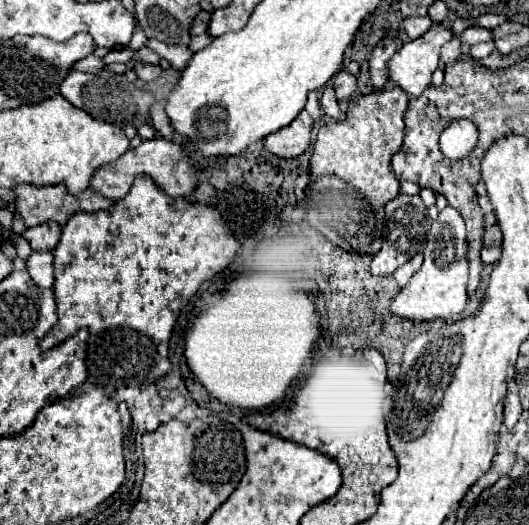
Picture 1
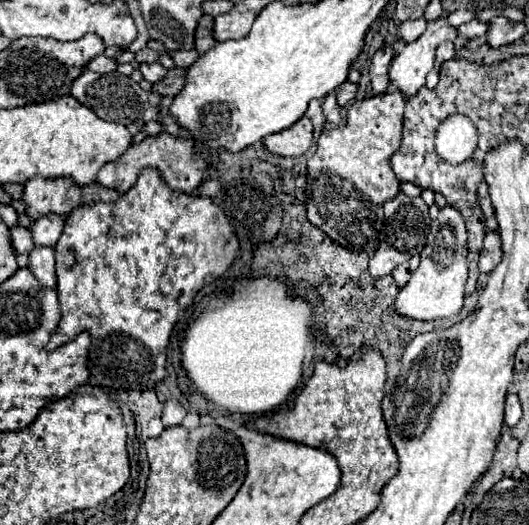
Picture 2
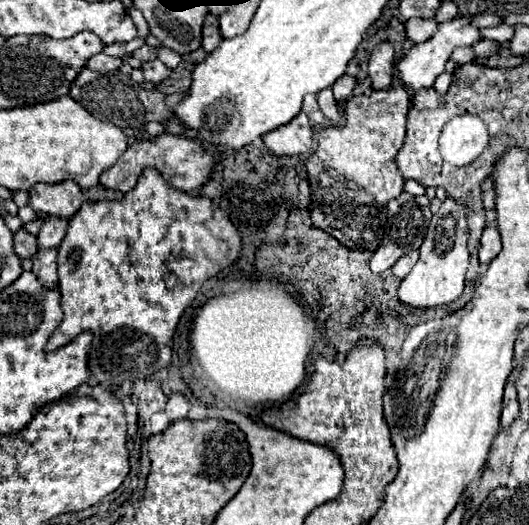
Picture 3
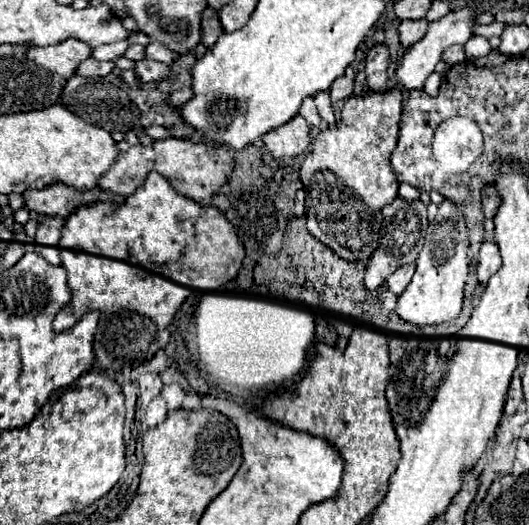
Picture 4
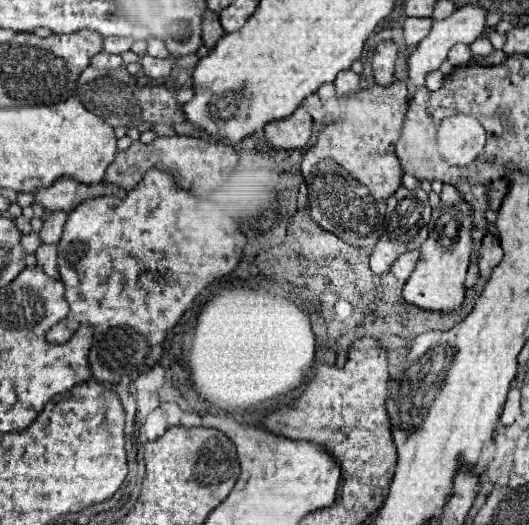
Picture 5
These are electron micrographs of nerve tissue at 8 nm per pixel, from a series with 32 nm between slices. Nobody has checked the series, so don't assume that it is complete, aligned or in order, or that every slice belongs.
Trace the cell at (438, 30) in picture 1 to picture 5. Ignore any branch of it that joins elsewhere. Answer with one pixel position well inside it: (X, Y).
(469, 22)

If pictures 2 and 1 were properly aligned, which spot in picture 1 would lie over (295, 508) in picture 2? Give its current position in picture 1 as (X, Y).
(295, 509)

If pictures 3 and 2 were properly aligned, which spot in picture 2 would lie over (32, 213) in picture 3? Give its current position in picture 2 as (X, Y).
(31, 206)

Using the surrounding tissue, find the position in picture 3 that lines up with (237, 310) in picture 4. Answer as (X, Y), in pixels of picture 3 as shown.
(236, 328)

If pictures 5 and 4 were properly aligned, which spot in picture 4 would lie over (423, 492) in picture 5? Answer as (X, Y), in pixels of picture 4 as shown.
(427, 484)

